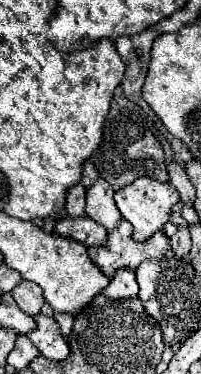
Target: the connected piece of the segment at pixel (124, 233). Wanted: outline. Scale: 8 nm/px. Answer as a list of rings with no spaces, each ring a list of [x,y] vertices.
[[[121,220],[115,230],[109,232],[107,242],[99,248],[89,248],[91,262],[107,276],[111,278],[115,270],[119,268],[131,268],[137,270],[143,260],[151,258],[163,258],[163,254],[171,248],[169,238],[163,236],[163,232],[155,232],[145,242],[135,242],[131,238],[131,224],[127,220]]]

